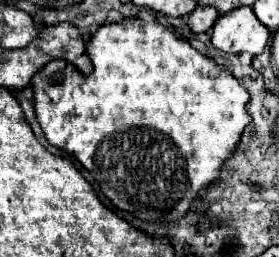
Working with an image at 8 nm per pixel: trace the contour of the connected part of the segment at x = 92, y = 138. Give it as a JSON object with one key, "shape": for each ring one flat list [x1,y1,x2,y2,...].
{"shape":[[124,18,124,20,114,22,114,24,104,24,96,30,96,34,92,34,86,48,88,48,88,56,94,64,94,70,88,76,78,74,74,64,70,64,66,60,50,60,50,64,46,64,42,70,38,70,36,76,32,78,34,110,36,110,38,122,44,130,44,136,48,138,50,144,54,144,54,146,66,150,68,154,72,154,74,158,78,158,80,164,94,174,102,192,106,194,106,198,116,208,128,210,128,212,132,212,138,218,148,220,148,222,174,222,174,220,182,218,186,214,186,210,190,208,190,202,198,196,200,188,218,180,218,176,220,176,218,172,220,172,222,164,236,150,240,136,242,136,242,130,252,122,252,118,248,116,248,112,244,108,248,102,248,92,240,86,240,82,234,78,234,74,230,70,216,64,208,56,200,54,196,48,190,46,188,40,176,38,174,30,160,24,160,22,148,22,146,24,146,22,138,22,136,18]]}

